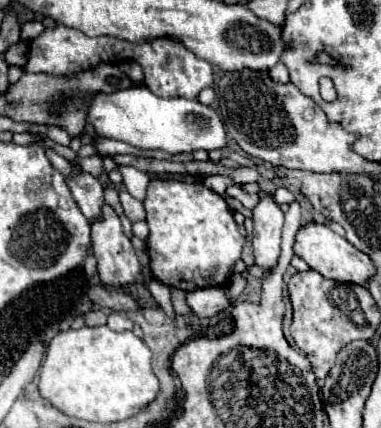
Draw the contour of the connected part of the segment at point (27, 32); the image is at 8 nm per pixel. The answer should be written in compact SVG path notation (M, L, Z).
M26 22L24 26L22 26L22 40L24 42L30 42L30 40L34 40L40 32L44 30L44 26L42 26L42 22Z

